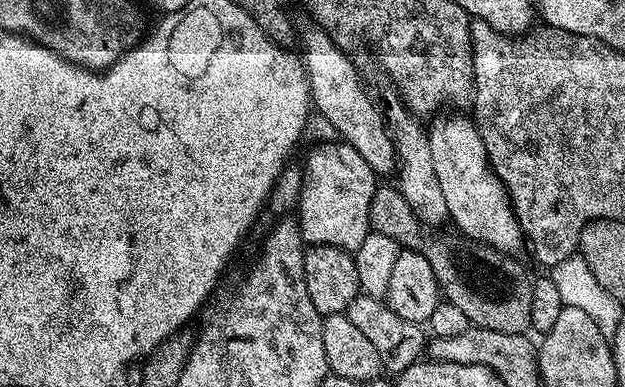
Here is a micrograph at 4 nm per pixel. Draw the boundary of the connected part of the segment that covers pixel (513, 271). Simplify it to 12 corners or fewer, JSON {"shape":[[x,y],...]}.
{"shape":[[394,184],[375,189],[370,228],[421,250],[441,297],[469,325],[531,329],[532,274],[458,232],[418,239]]}

